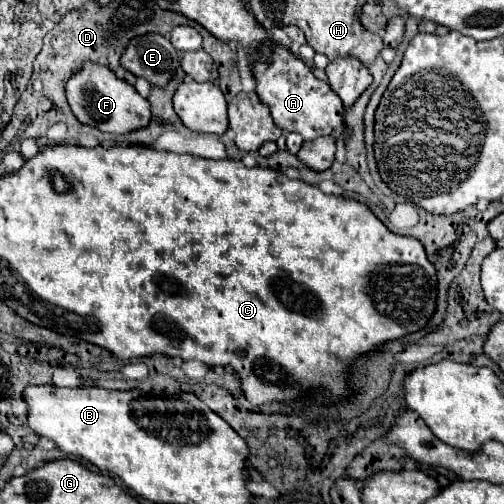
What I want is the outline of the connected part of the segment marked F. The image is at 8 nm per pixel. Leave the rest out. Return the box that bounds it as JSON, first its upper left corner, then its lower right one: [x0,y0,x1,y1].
[66,62,152,134]

